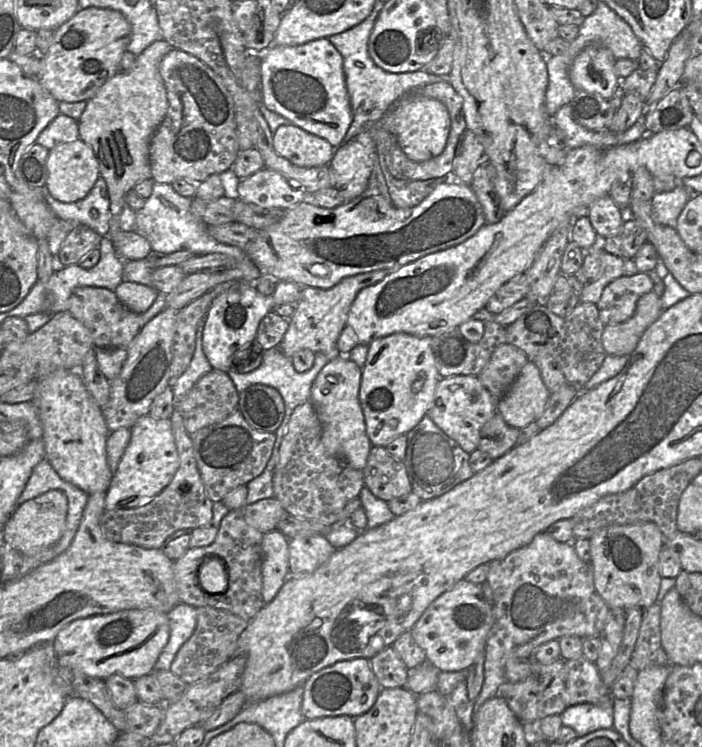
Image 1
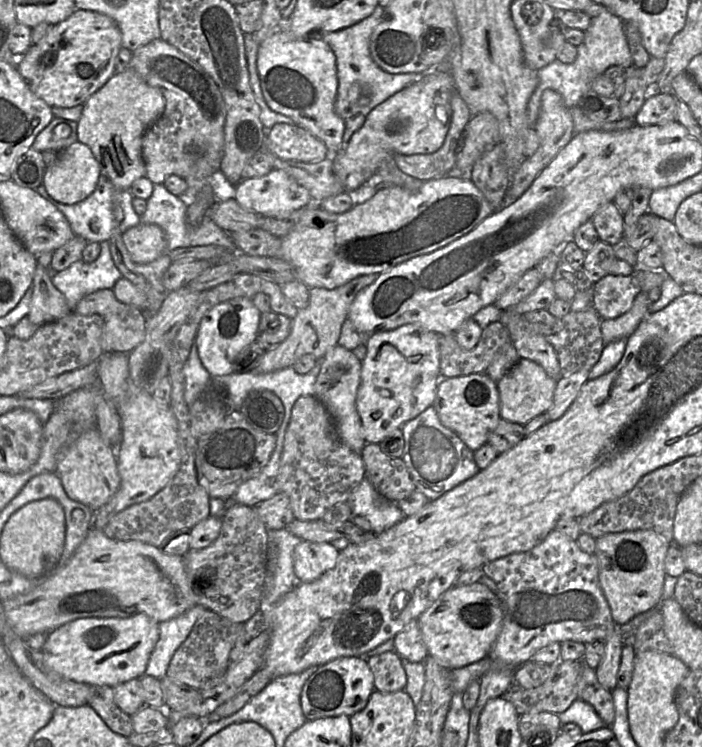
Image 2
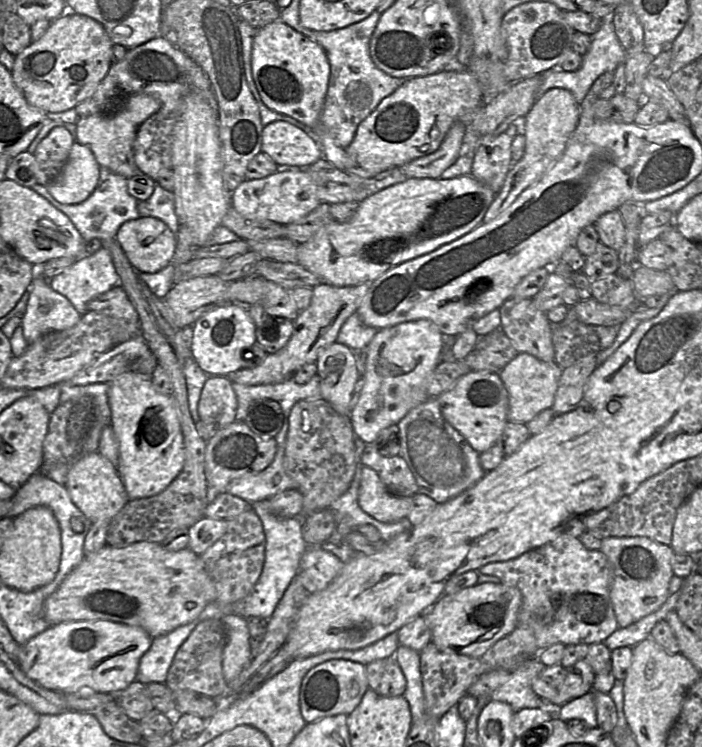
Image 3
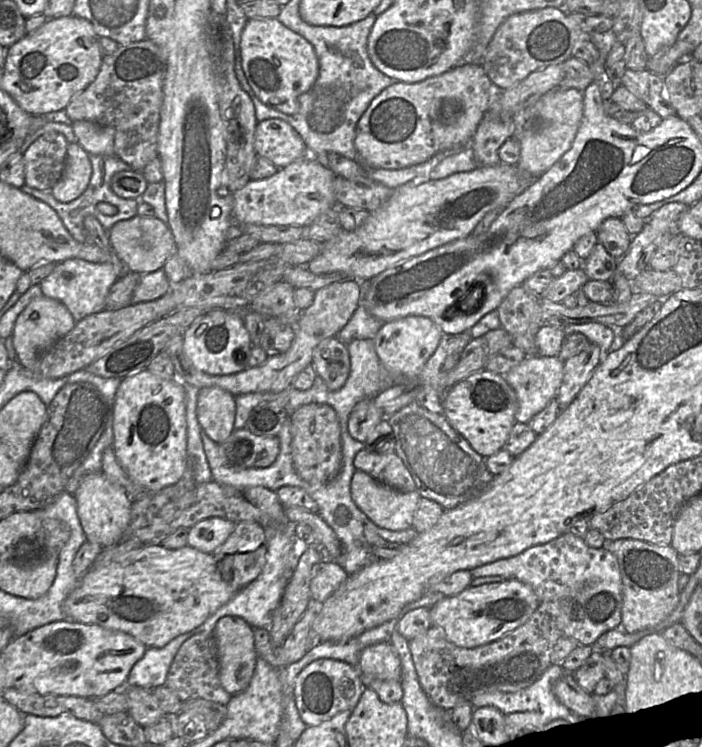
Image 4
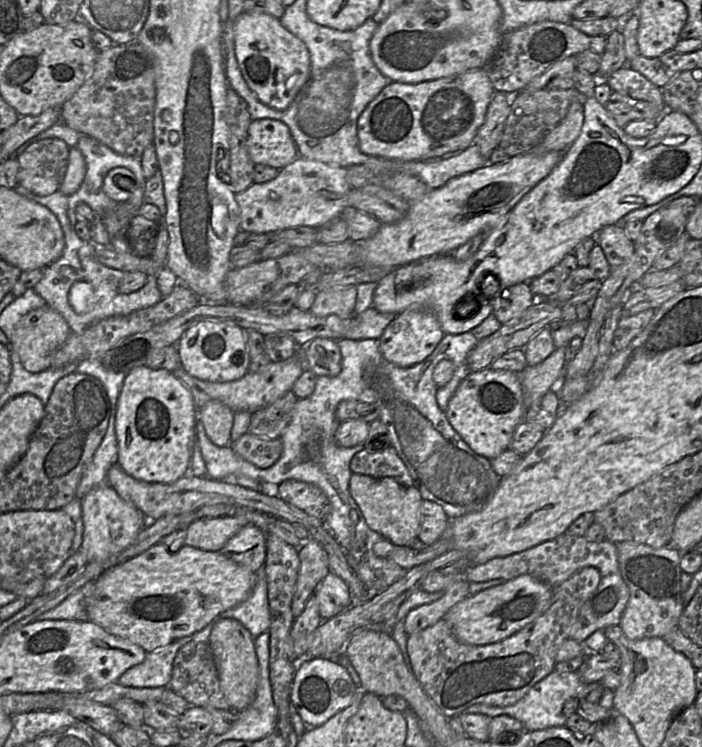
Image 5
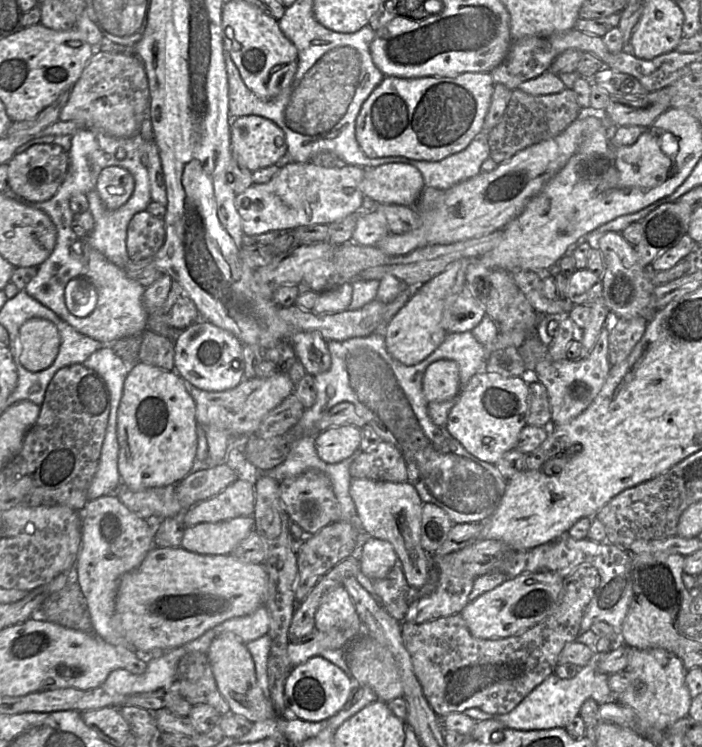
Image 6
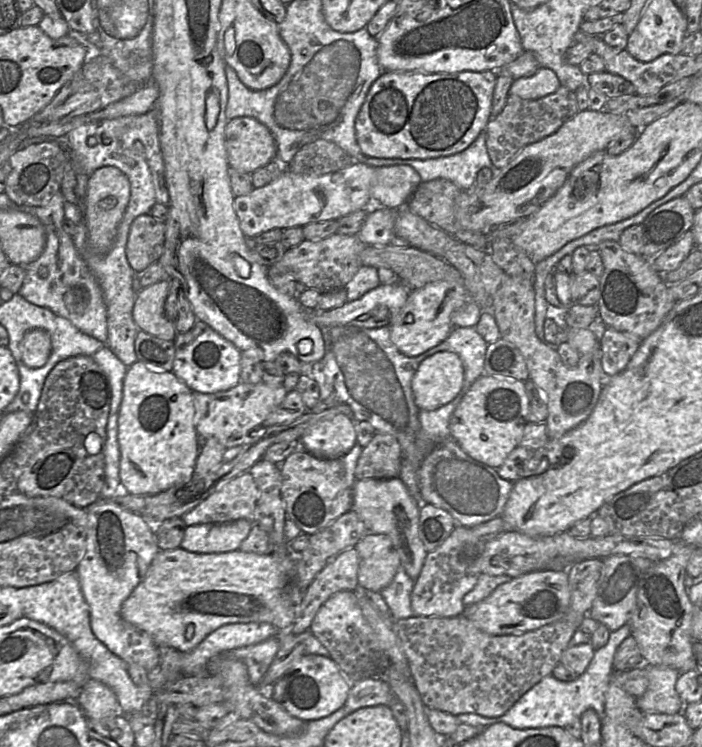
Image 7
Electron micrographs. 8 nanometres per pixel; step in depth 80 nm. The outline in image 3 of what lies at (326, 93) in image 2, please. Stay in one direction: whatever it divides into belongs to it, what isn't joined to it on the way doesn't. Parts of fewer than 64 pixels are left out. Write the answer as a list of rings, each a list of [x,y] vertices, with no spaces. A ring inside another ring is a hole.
[[[274,21],[259,29],[254,37],[252,51],[252,74],[259,95],[268,108],[288,115],[311,129],[323,151],[323,157],[338,169],[350,169],[351,159],[345,149],[337,146],[333,139],[318,128],[319,117],[325,102],[329,78],[330,64],[324,49],[316,42],[297,32],[282,21]]]

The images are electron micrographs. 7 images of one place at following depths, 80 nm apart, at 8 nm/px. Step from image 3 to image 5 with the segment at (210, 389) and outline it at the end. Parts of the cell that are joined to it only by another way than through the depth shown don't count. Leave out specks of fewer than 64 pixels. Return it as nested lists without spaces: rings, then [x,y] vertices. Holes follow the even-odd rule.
[[[218,400],[206,402],[197,411],[197,421],[201,420],[208,438],[219,447],[229,446],[234,423],[234,412]]]

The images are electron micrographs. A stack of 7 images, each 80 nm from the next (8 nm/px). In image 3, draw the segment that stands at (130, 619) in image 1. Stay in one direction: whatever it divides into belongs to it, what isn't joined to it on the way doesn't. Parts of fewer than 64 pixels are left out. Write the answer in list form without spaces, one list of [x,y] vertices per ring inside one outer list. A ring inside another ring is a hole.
[[[106,620],[62,622],[31,638],[19,650],[17,666],[31,680],[45,689],[71,694],[83,687],[96,693],[118,694],[134,680],[141,657],[152,644],[152,637],[141,627]]]

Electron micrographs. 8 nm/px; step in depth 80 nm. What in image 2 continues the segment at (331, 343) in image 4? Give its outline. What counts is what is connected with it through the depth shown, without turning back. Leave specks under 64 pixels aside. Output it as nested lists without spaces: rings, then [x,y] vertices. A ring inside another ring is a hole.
[[[340,345],[330,349],[321,361],[321,369],[315,383],[315,397],[326,407],[332,416],[340,440],[352,451],[361,454],[367,444],[360,416],[357,412],[356,397],[361,383],[362,362]]]

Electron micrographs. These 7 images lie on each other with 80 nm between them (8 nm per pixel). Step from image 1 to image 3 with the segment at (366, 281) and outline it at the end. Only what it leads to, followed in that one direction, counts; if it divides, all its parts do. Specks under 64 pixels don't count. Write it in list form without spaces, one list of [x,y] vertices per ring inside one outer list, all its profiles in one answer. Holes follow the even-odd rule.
[[[322,282],[315,286],[310,305],[299,311],[293,321],[294,332],[288,343],[279,351],[268,354],[259,366],[240,369],[225,377],[242,385],[277,384],[292,378],[303,365],[316,363],[320,350],[336,341],[342,325],[357,311],[368,289],[369,283],[338,287]]]

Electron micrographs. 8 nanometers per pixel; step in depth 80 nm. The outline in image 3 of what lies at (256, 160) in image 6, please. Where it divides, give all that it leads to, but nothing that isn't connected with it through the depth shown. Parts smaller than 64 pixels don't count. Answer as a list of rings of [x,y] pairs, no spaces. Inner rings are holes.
[[[274,121],[263,127],[261,151],[279,168],[306,168],[323,157],[316,138],[285,121]]]

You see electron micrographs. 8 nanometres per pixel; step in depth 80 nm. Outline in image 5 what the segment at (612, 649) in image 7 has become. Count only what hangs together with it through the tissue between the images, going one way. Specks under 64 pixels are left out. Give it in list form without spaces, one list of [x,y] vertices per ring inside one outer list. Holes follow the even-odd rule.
[[[553,670],[549,675],[532,686],[529,691],[513,705],[498,707],[475,704],[468,707],[465,713],[484,714],[490,718],[507,715],[519,720],[523,724],[525,731],[566,726],[568,718],[576,712],[579,702],[585,699],[591,691],[600,686],[601,682],[583,682],[578,670],[570,673]]]

